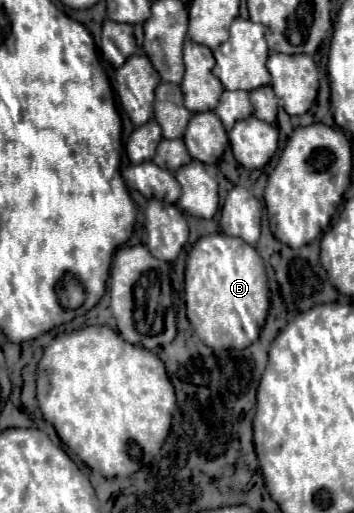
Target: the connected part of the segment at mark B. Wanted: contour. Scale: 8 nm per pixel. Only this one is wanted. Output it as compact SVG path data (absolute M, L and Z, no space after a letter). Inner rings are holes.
M223 233L201 237L187 257L185 305L191 327L211 349L245 349L256 341L269 311L269 287L255 247Z

